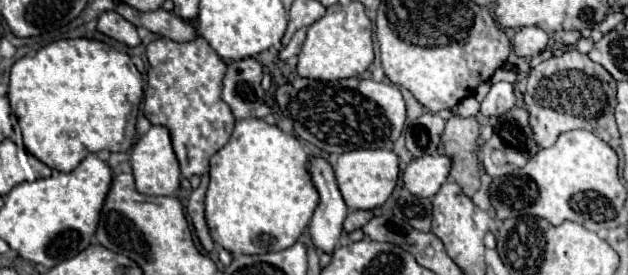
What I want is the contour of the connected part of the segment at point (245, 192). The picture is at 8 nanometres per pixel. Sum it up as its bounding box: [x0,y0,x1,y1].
[206,118,318,254]

